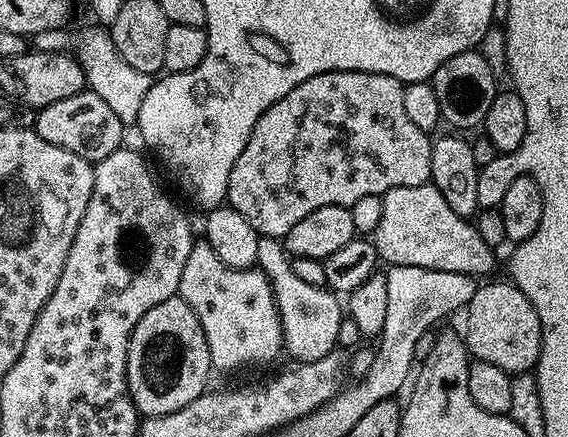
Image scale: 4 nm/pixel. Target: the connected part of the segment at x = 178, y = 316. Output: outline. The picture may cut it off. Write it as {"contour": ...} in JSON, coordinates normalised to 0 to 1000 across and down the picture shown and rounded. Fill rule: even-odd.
{"contour":[[[313,677],[285,686],[285,696],[271,696],[271,705],[243,732],[225,780],[222,851],[225,895],[248,950],[285,952],[327,934],[335,915],[361,899],[366,854],[375,847],[356,741],[327,686]]]}

